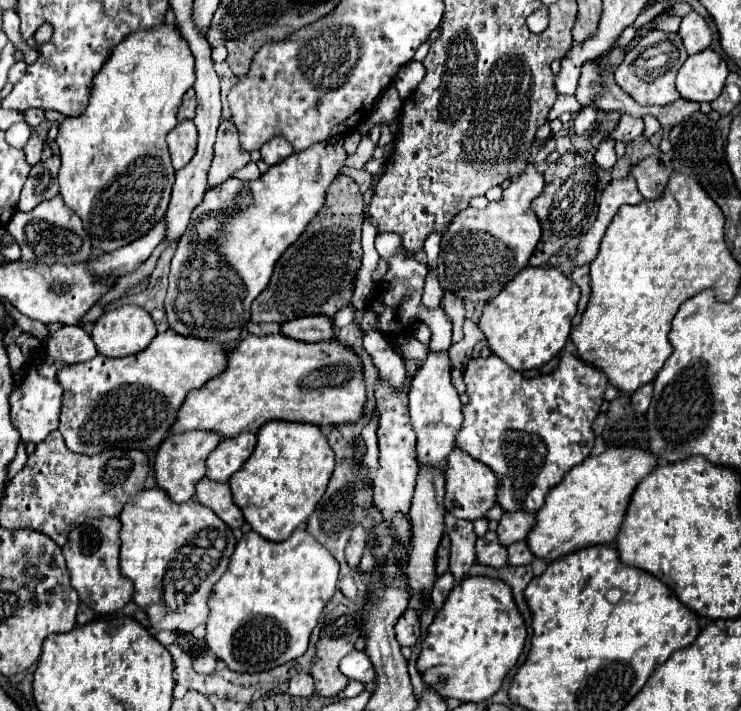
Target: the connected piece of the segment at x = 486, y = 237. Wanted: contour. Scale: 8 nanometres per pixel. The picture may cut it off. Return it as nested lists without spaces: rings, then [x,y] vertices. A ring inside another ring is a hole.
[[[528,164],[518,178],[512,178],[498,202],[490,202],[484,210],[466,208],[448,226],[442,236],[438,256],[438,280],[444,290],[460,298],[490,300],[506,282],[510,282],[528,260],[540,240],[540,222],[530,202],[542,192],[544,176],[534,164]]]

